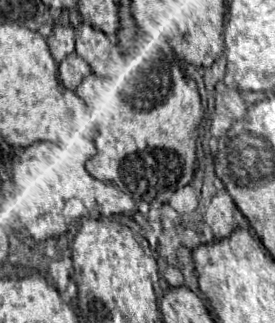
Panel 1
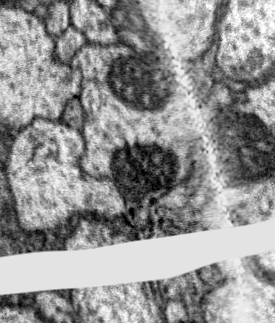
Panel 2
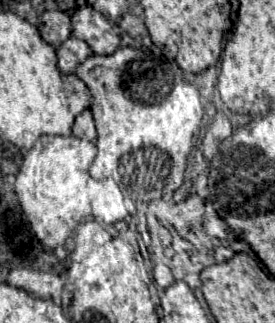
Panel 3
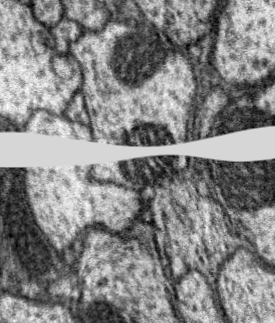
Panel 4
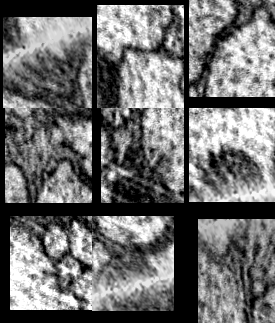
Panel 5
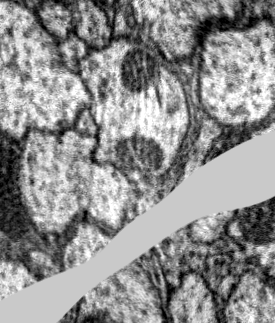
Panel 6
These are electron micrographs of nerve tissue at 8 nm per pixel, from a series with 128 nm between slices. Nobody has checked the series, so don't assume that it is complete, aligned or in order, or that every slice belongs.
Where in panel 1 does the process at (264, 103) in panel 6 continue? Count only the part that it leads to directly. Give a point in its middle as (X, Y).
(266, 36)

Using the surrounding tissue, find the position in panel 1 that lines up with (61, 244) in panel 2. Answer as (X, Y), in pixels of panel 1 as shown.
(72, 244)

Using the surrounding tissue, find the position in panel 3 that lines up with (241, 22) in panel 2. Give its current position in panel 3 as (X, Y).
(247, 47)

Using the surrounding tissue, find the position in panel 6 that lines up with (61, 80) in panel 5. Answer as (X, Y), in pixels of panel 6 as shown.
(43, 249)

